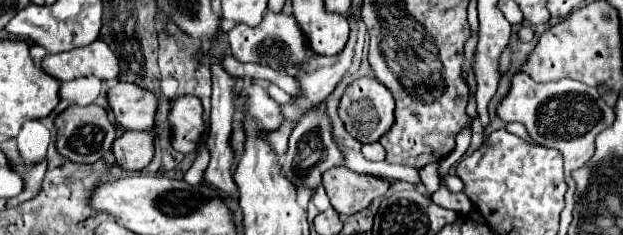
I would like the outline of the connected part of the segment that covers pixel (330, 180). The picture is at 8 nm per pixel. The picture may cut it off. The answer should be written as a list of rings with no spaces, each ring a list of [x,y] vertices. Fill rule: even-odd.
[[[333,167],[325,171],[323,187],[339,215],[353,215],[367,209],[373,199],[383,197],[389,189],[389,181],[375,175],[355,173],[347,167]]]

